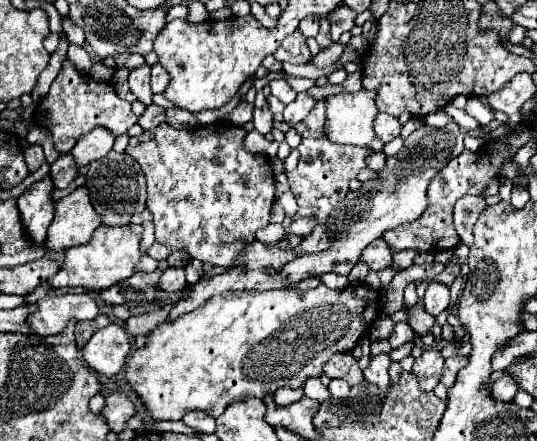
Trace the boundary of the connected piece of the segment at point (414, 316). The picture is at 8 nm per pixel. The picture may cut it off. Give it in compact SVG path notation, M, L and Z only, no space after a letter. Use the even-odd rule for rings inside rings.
M416 304L416 306L410 306L410 308L404 308L406 314L408 314L408 326L418 334L418 336L424 336L430 332L432 324L434 324L434 318L430 314L424 312L422 304Z

